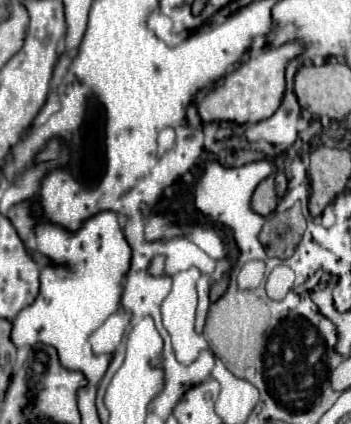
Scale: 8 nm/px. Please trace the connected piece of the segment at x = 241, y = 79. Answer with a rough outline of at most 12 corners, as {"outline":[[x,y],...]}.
{"outline":[[298,42],[238,66],[198,102],[202,122],[254,124],[284,94]]}

